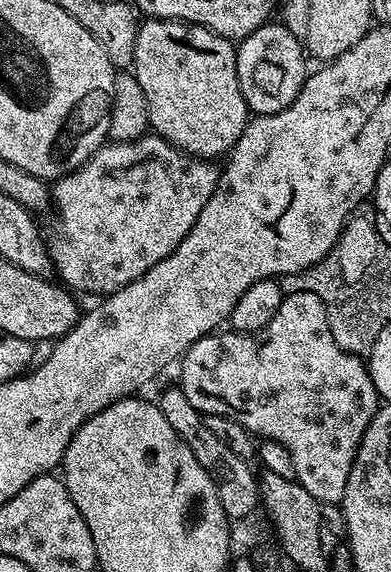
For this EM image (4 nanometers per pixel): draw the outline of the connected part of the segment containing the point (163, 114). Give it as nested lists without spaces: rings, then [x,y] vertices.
[[[146,18],[138,25],[132,71],[136,82],[140,82],[140,90],[144,90],[144,98],[148,98],[153,135],[163,136],[178,151],[214,162],[230,153],[240,134],[244,134],[248,109],[244,94],[240,94],[240,82],[236,78],[236,48],[231,41],[199,24]]]

